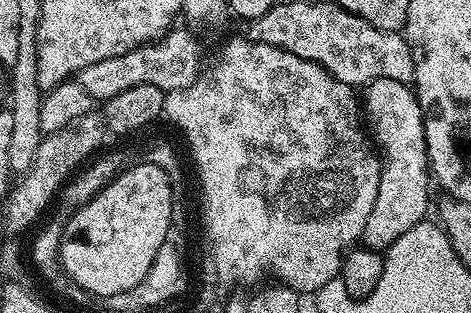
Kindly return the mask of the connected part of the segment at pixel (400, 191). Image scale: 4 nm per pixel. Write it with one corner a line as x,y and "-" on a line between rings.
379,78
368,84
365,91
367,94
362,94
361,101
365,106
365,117
369,122
374,144
381,154
381,168
379,170
379,186
377,187
377,203
373,203
373,211
369,211
369,219
363,228
361,241
368,249
385,251
397,239
401,239
401,235
405,235
405,231
409,231
428,216
429,162
427,144
423,130
423,112
419,106
419,100
415,98
414,92
406,84
395,82
393,79

